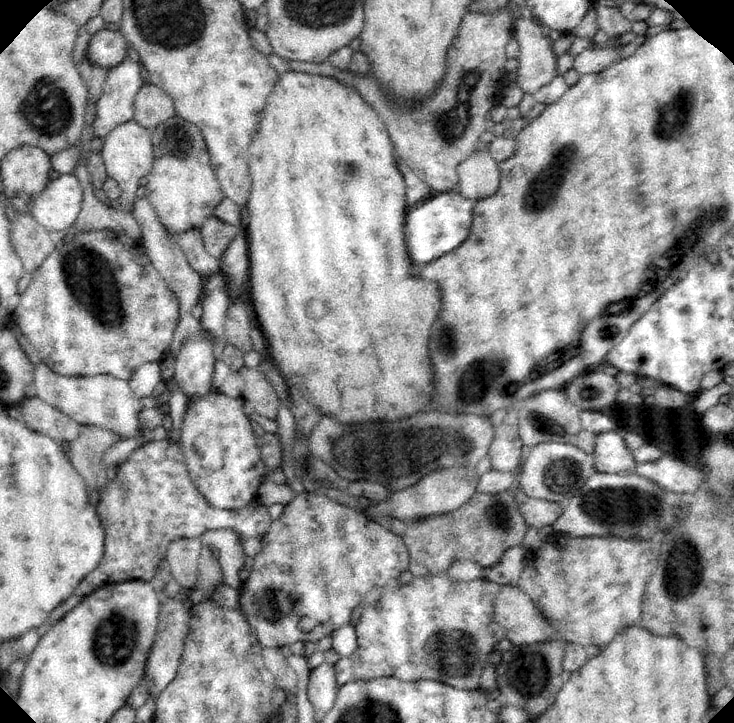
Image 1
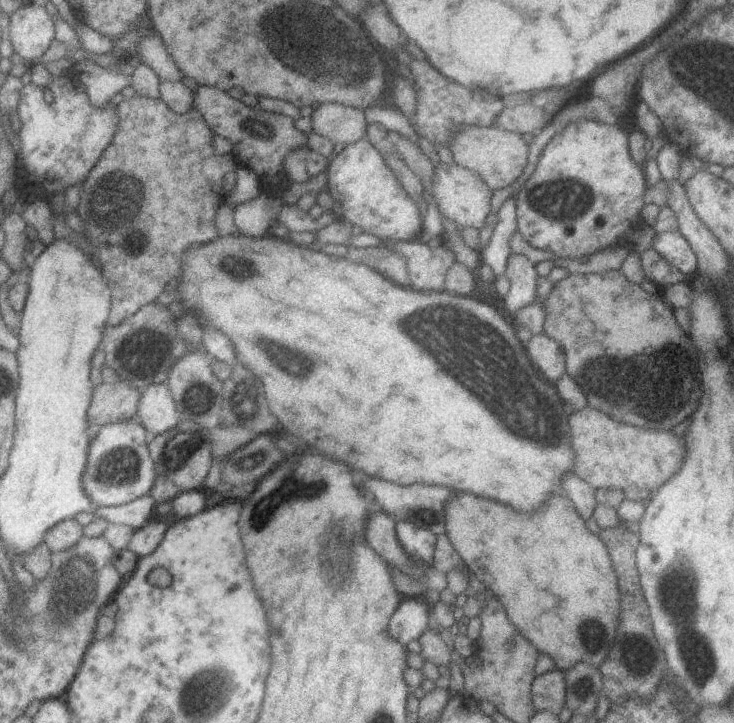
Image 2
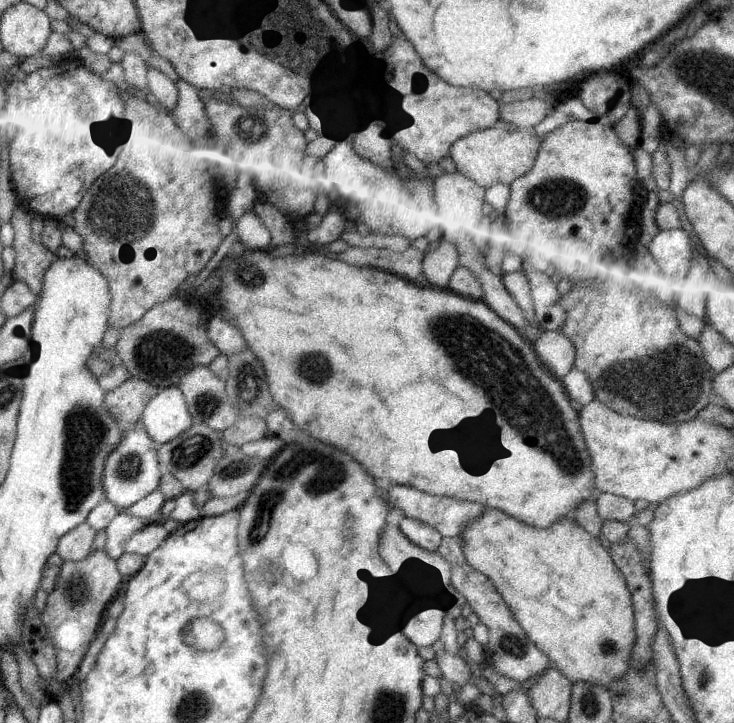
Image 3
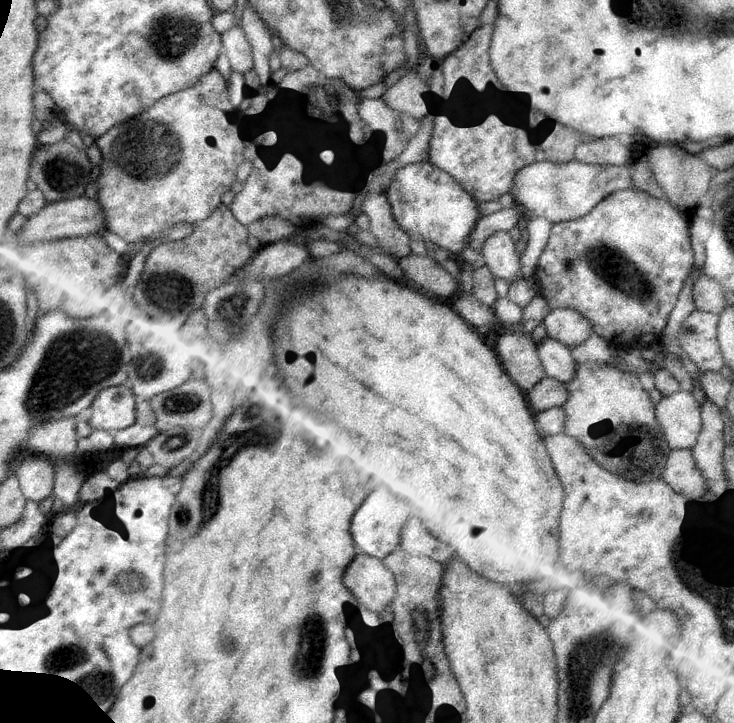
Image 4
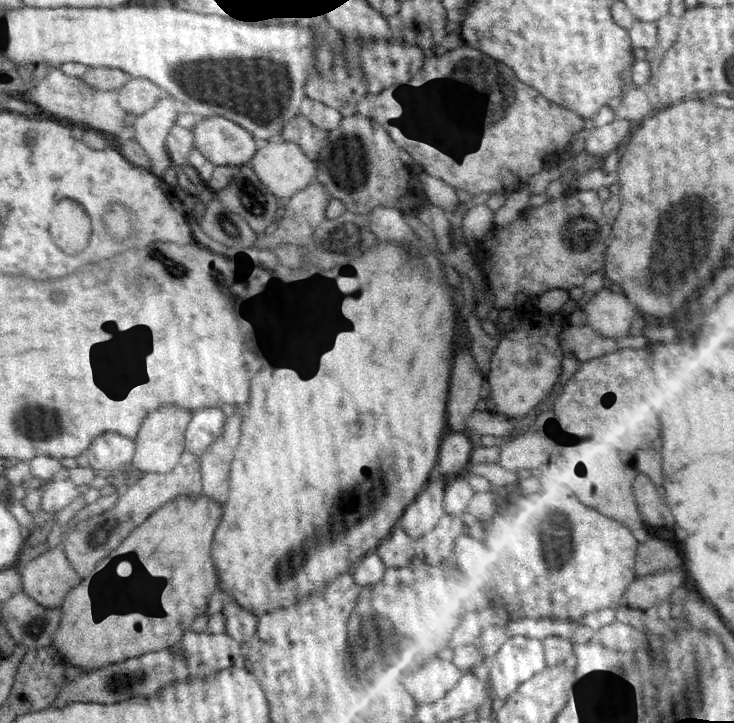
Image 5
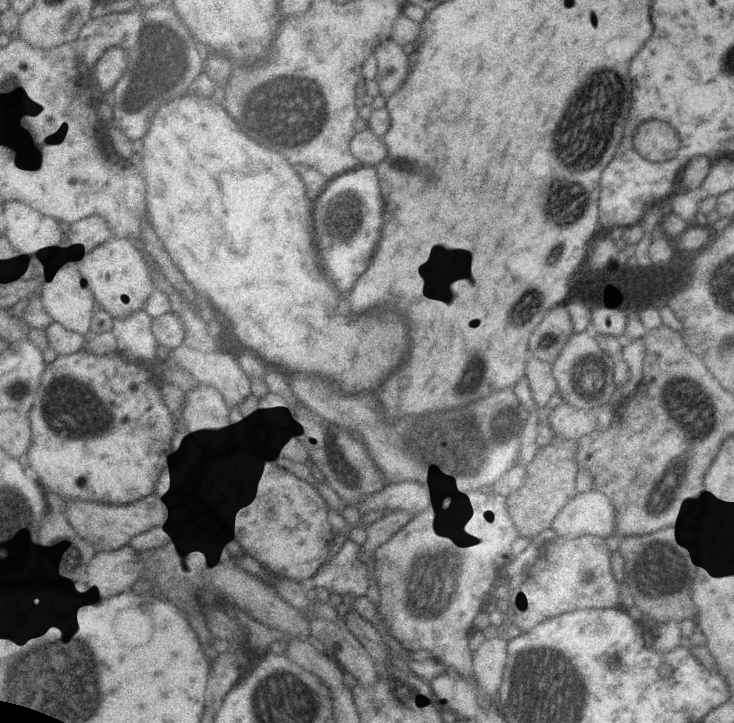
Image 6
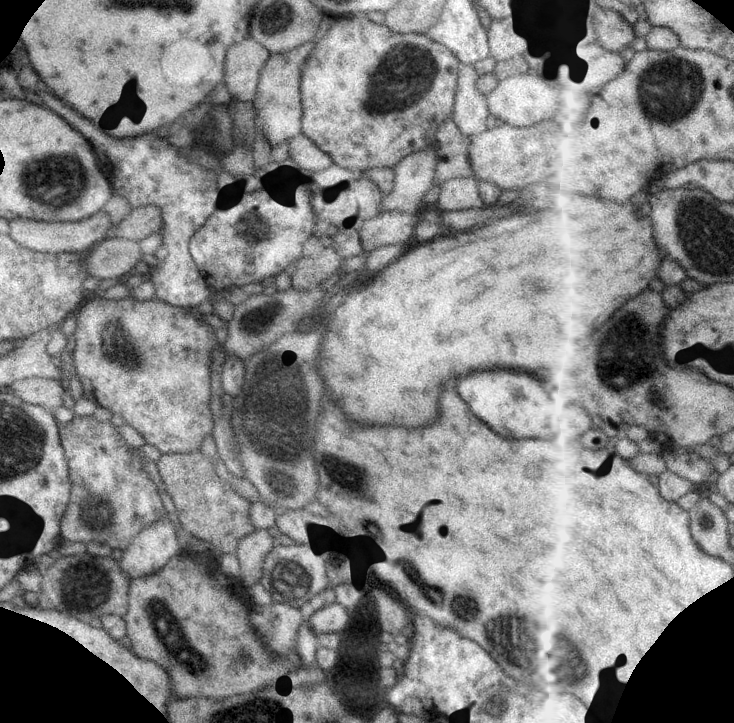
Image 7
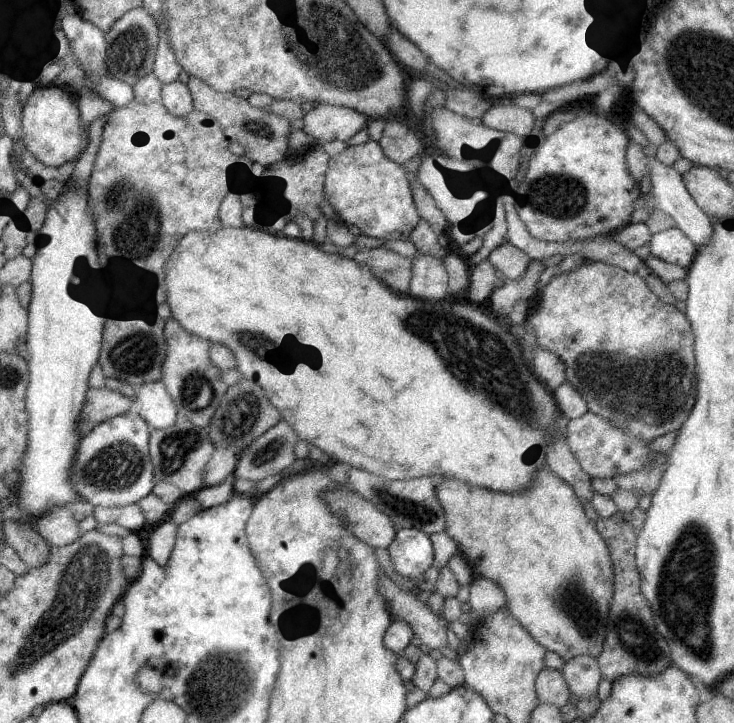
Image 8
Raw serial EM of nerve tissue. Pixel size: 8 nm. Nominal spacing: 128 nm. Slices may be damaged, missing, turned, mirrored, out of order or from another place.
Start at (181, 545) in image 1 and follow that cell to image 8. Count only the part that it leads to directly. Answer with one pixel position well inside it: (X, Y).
(327, 123)

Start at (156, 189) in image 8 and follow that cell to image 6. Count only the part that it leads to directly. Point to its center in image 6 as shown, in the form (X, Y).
(571, 574)

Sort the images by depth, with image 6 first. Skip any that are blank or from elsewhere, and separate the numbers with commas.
6, 7, 1, 4, 5, 3, 2, 8

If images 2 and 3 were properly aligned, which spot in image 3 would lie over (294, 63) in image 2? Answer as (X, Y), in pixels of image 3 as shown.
(286, 61)

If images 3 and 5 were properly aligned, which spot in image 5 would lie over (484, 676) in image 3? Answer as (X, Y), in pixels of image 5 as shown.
(65, 515)

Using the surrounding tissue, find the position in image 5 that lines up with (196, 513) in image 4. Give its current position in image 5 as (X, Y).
(158, 258)

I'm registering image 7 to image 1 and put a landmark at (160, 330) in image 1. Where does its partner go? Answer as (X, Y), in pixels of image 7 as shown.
(358, 159)

